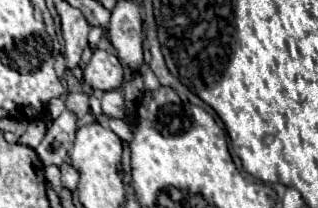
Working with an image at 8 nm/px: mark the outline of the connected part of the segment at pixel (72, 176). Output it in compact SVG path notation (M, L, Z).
M61 165L61 183L69 191L75 191L77 189L79 173L73 169L73 165Z

